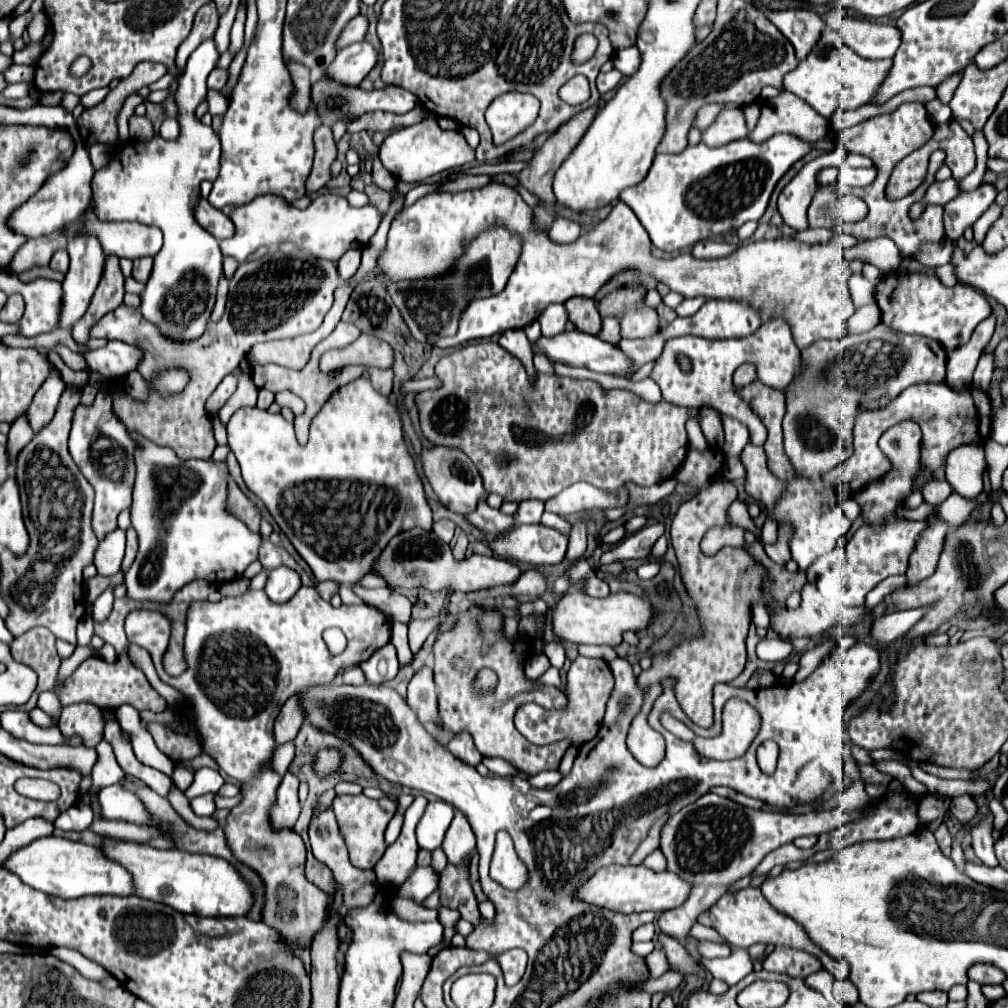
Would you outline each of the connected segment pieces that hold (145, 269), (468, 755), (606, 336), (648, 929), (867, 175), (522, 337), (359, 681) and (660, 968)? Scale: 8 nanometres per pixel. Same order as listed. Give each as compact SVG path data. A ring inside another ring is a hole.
M143 257L143 259L135 259L133 261L133 279L137 279L139 283L147 283L149 275L153 269L153 259L151 257Z
M457 733L457 737L453 737L447 745L447 749L463 759L465 763L469 763L471 767L475 767L477 763L481 763L481 753L477 751L477 747L473 745L473 737L469 737L469 733Z
M611 317L603 319L603 323L601 323L601 333L599 333L597 337L603 339L603 341L609 341L609 343L613 343L613 345L617 345L617 341L621 339L621 337L619 337L619 321L615 321L615 319L611 319Z
M647 923L633 931L633 941L651 941L655 937L655 925Z
M841 165L839 167L839 183L847 185L847 187L865 187L869 183L873 183L877 171L871 169L853 169L849 165Z
M512 329L503 332L499 337L499 343L507 351L511 351L519 361L523 361L523 365L525 365L529 377L531 377L531 383L535 383L535 377L537 377L537 371L533 367L533 355L535 353L533 353L533 347L531 347L524 330Z
M353 667L343 675L343 683L347 683L347 685L363 685L365 681L367 681L367 677L359 667Z
M655 947L653 953L649 953L649 955L645 957L645 965L647 965L647 969L649 969L649 977L651 977L651 979L657 979L657 977L661 977L665 971L669 971L667 957L665 957L663 949L659 949L659 947Z

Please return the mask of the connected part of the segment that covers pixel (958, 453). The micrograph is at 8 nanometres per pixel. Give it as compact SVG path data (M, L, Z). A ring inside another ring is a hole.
M981 445L959 447L947 457L947 481L955 493L973 499L983 491L985 467L985 451Z

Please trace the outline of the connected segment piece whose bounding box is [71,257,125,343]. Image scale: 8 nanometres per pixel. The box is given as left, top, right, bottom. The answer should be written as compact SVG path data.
M107 257L105 259L105 273L101 275L101 281L93 293L93 301L89 301L89 309L77 325L73 325L71 333L77 343L89 341L89 329L109 311L113 311L117 305L123 303L123 273L119 269L119 257Z

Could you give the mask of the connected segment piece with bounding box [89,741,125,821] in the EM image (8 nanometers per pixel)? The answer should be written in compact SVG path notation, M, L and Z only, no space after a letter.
M101 741L95 747L95 751L97 751L97 763L93 765L93 773L91 773L93 785L89 793L91 793L91 809L95 811L95 821L101 821L103 817L101 817L101 807L99 807L99 797L97 797L99 789L118 783L125 777L125 772L117 763L109 743Z

